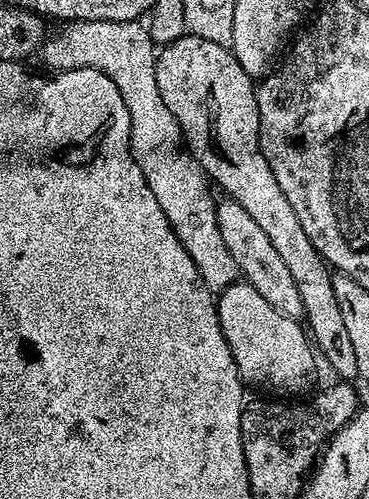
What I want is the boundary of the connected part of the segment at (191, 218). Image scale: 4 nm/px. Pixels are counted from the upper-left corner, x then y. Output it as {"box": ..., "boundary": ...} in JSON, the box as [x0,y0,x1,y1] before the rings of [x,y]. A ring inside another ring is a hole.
{"box":[40,21,239,293],"boundary":[[[80,21],[79,23],[68,23],[59,26],[59,31],[49,36],[42,45],[40,59],[50,66],[51,72],[71,71],[77,67],[91,67],[100,69],[108,77],[116,80],[116,89],[120,89],[120,97],[124,97],[124,105],[128,105],[130,114],[130,150],[134,153],[136,165],[140,165],[140,173],[144,173],[144,181],[148,181],[148,189],[164,209],[164,217],[172,225],[178,240],[188,249],[192,261],[200,269],[204,277],[204,285],[215,293],[221,293],[233,283],[239,282],[238,266],[232,261],[232,253],[224,245],[224,237],[220,235],[218,228],[218,208],[216,206],[216,195],[210,192],[211,180],[201,163],[190,154],[182,137],[180,125],[172,117],[168,105],[158,103],[158,99],[150,99],[150,95],[134,95],[134,67],[122,67],[122,27],[106,27],[108,21]]]}

